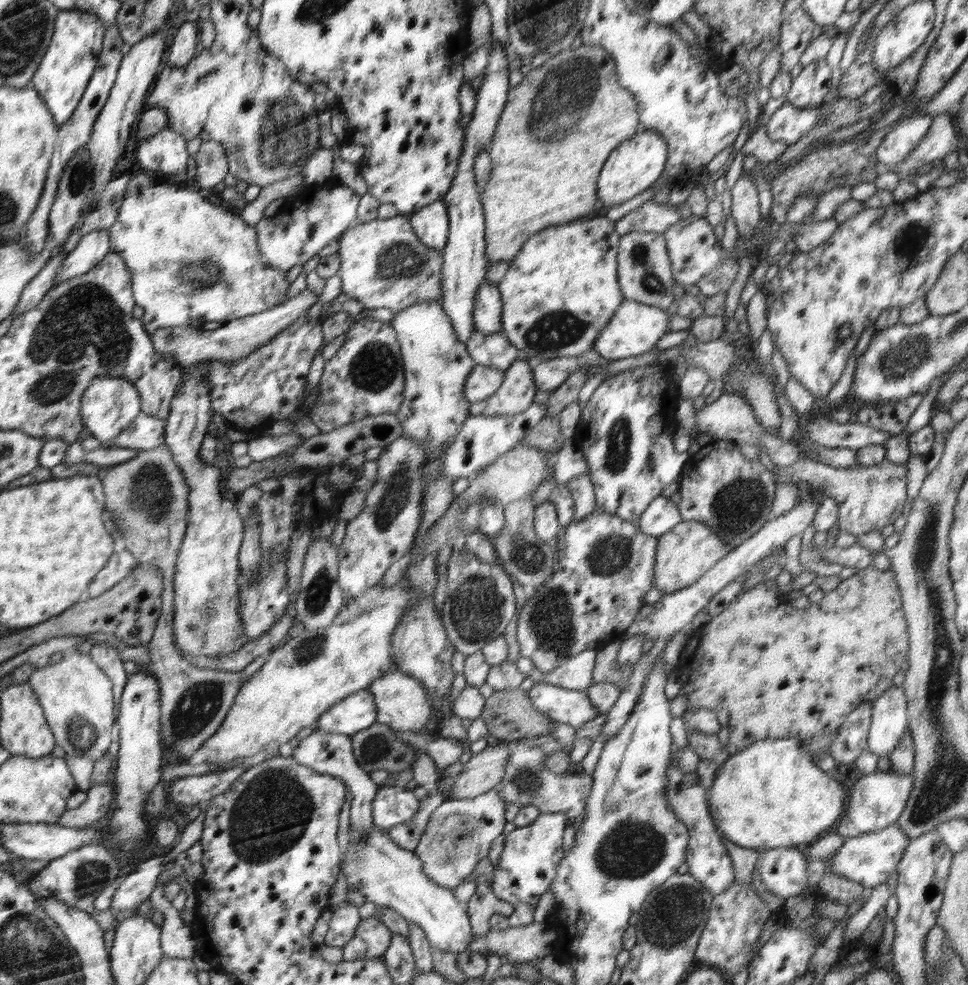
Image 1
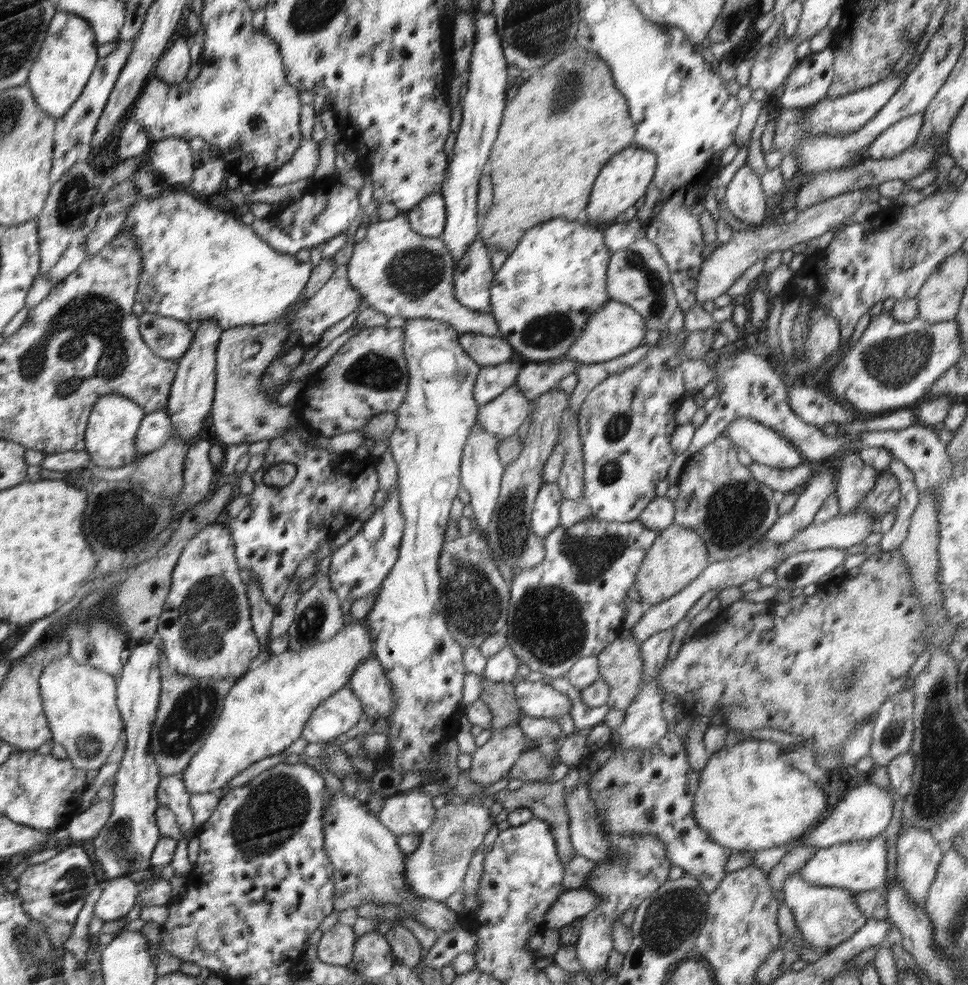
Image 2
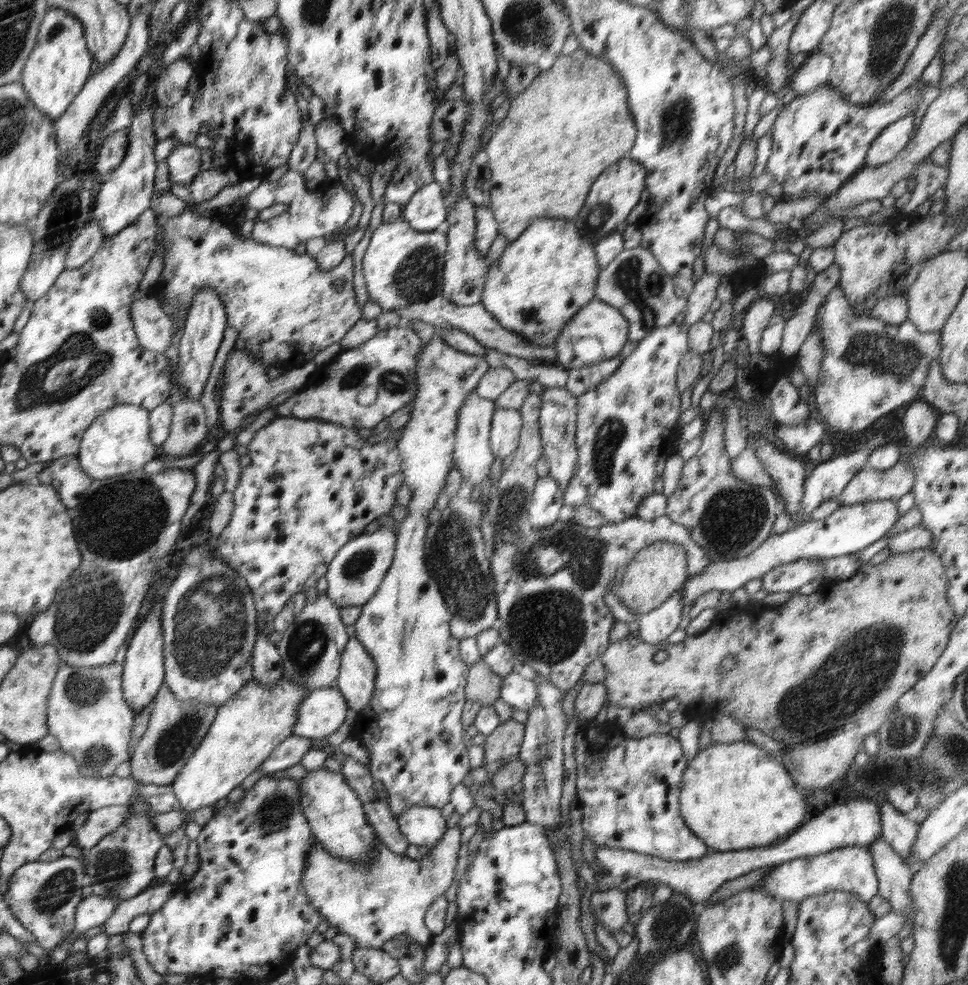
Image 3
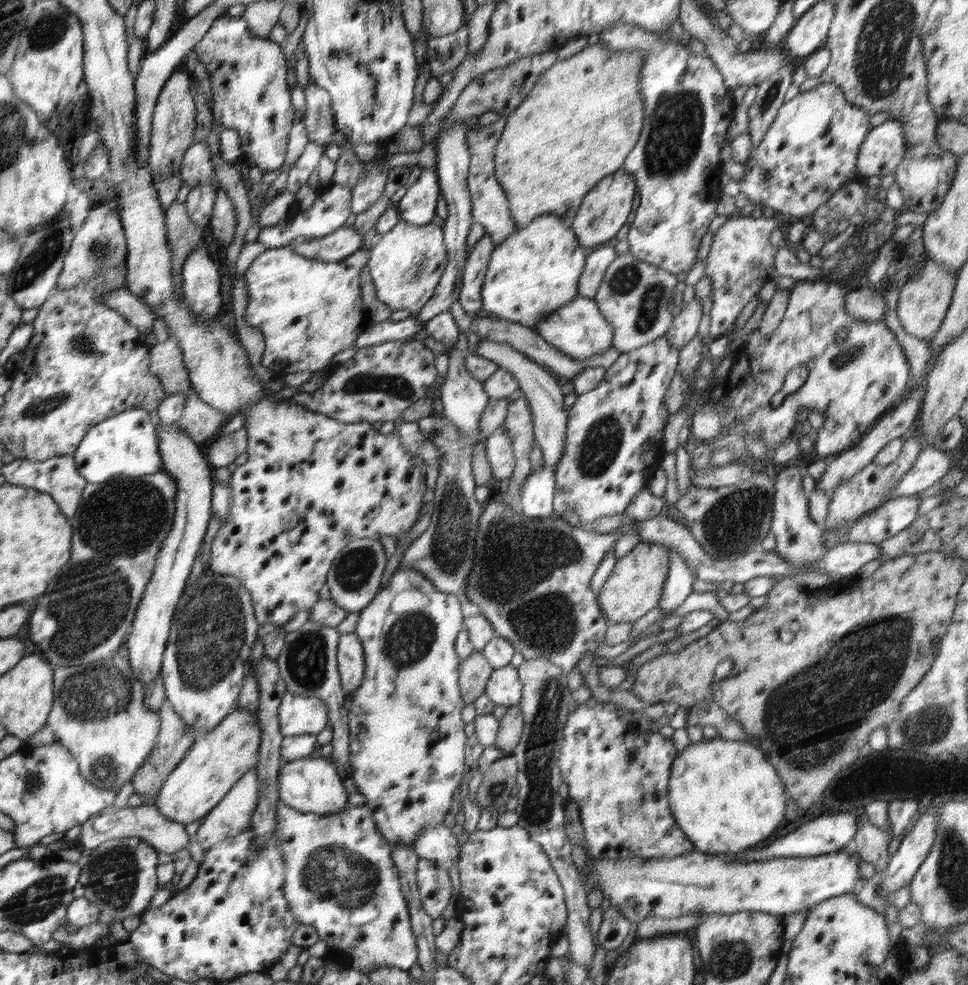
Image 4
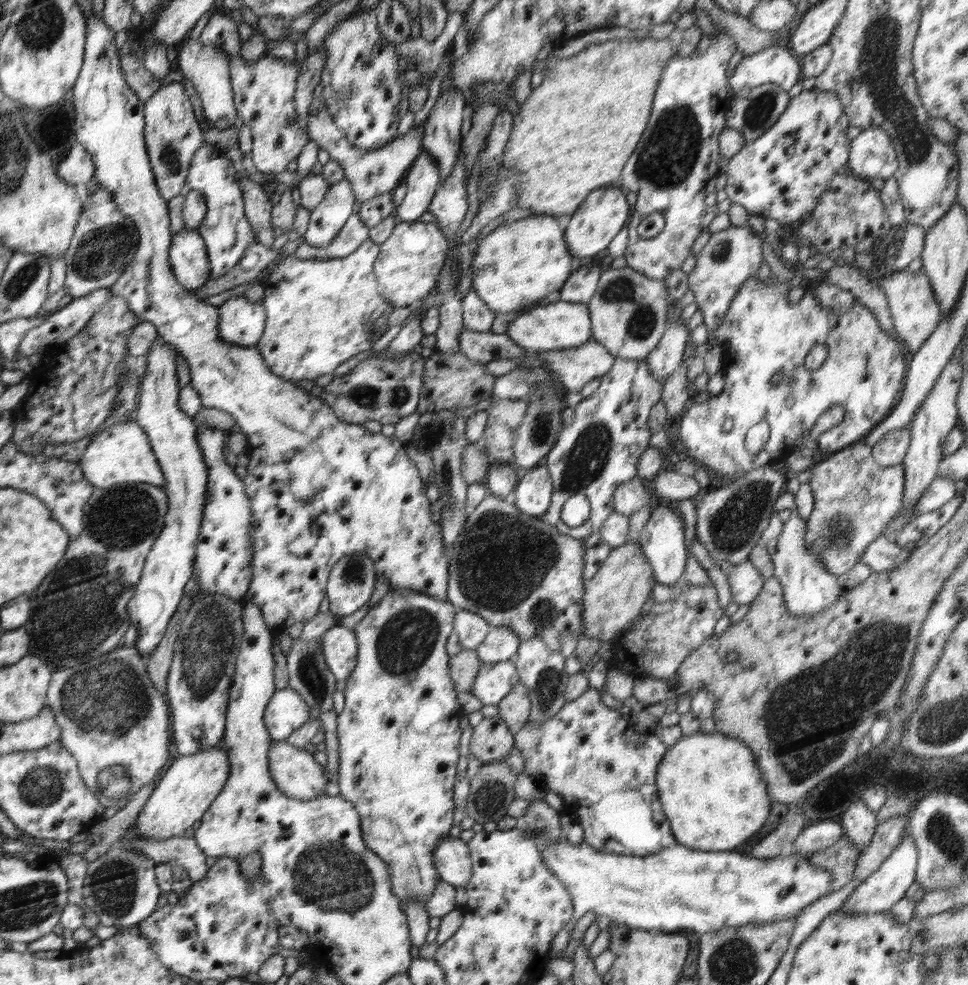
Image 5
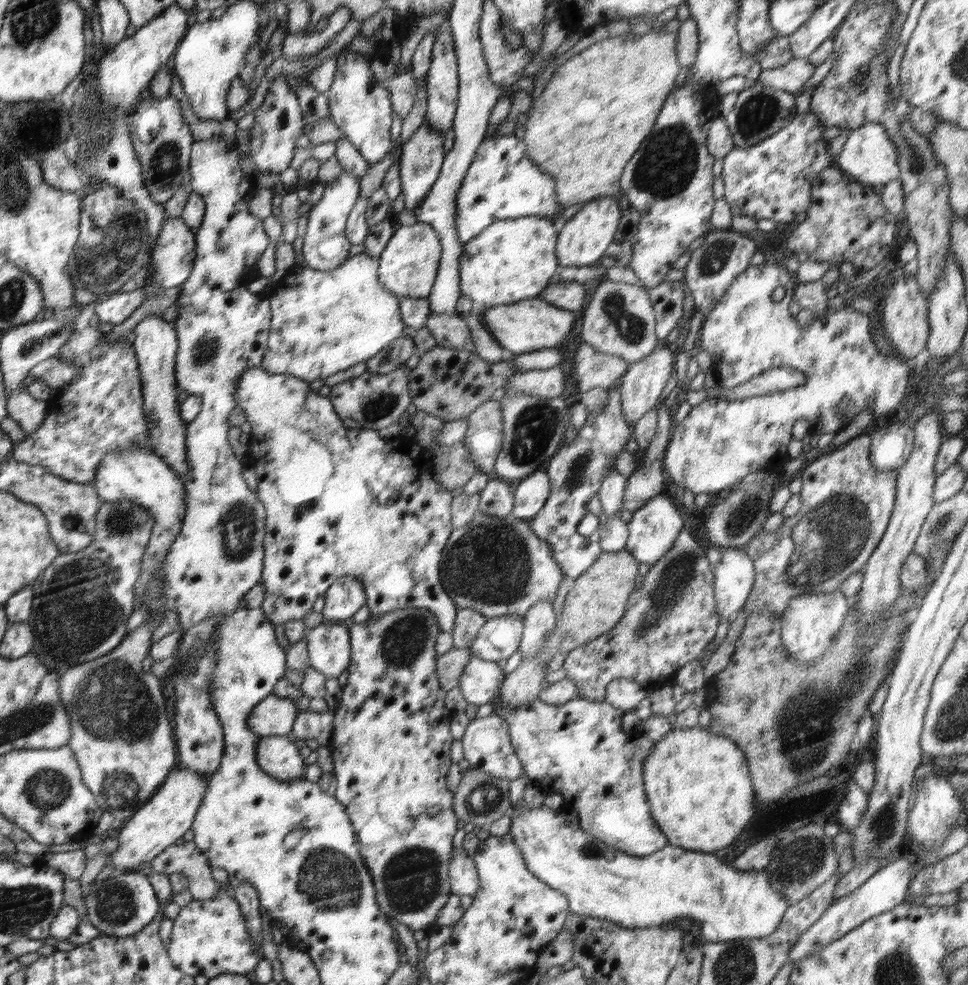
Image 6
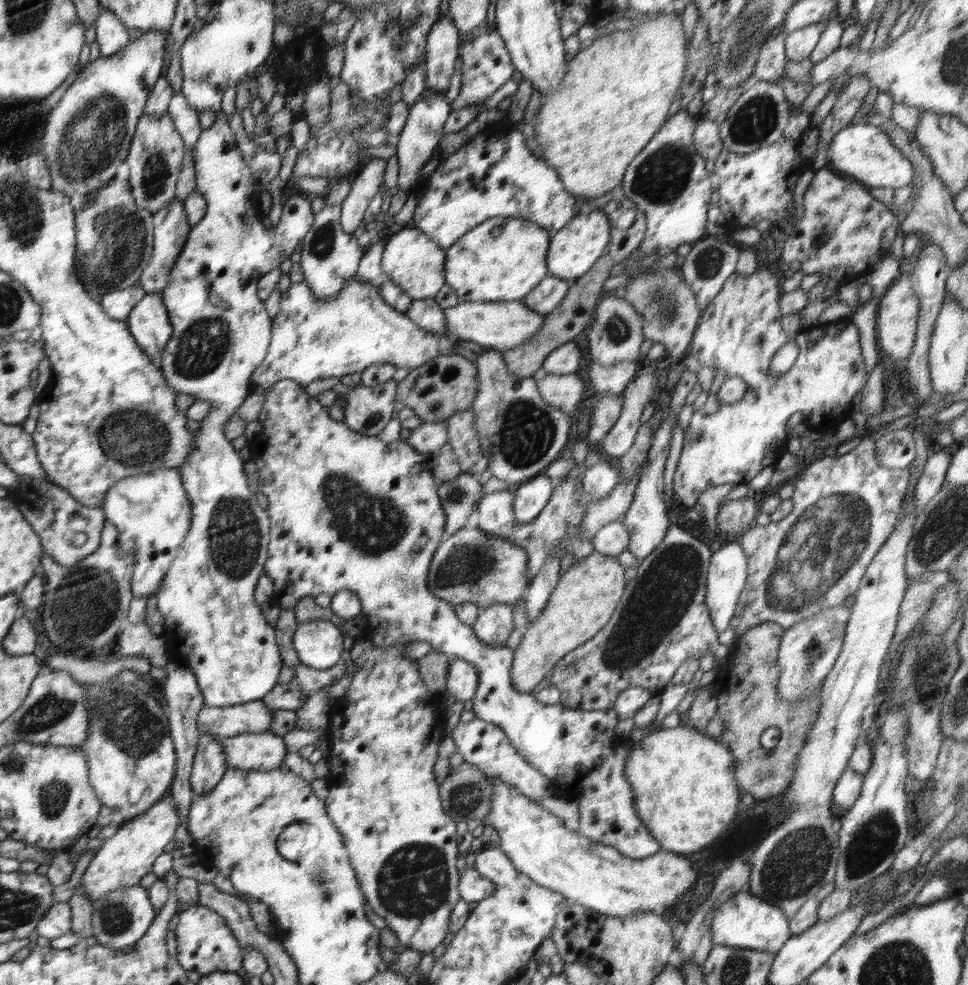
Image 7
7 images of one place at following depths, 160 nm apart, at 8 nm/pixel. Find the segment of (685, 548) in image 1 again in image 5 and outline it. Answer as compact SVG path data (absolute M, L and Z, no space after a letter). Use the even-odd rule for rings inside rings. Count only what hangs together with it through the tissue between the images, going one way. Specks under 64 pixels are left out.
M626 541L622 546L613 548L608 558L600 565L596 574L585 581L584 596L582 601L582 632L583 638L596 638L602 643L612 641L618 632L624 630L629 622L634 620L644 608L649 605L646 602L653 588L655 576L652 567L643 555L639 544L636 541Z

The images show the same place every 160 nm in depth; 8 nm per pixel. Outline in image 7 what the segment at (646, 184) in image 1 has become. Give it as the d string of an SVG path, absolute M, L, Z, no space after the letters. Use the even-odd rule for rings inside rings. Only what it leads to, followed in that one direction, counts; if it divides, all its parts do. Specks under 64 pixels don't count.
M589 208L578 215L551 237L546 257L548 275L574 281L591 271L593 264L602 256L611 237L609 219L604 210Z

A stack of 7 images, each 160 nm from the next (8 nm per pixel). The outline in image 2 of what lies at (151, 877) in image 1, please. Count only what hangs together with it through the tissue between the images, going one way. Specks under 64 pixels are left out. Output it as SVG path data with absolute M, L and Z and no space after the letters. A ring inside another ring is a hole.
M131 878L108 881L94 906L94 917L104 922L124 917L135 906L139 892L140 884Z

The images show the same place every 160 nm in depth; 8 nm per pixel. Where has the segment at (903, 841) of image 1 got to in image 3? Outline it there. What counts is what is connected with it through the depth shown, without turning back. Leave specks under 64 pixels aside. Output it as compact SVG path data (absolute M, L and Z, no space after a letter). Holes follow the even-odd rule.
M854 845L836 848L830 852L794 859L773 867L765 874L763 883L758 887L776 901L802 903L808 896L822 895L827 891L846 891L856 894L861 902L868 904L877 895L879 882L875 875L874 863L869 845Z

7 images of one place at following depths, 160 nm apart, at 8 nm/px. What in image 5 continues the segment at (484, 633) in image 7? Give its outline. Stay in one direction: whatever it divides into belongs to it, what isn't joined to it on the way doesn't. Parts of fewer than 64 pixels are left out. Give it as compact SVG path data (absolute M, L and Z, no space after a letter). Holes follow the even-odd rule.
M490 625L490 632L475 652L482 663L510 661L517 654L520 642L518 636L512 634L512 630Z

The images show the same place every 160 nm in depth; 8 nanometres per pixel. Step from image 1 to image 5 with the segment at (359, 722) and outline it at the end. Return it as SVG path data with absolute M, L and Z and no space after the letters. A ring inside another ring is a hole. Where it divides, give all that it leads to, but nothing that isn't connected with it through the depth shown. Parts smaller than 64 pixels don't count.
M292 688L276 692L268 703L263 721L272 741L284 741L310 720L310 707Z

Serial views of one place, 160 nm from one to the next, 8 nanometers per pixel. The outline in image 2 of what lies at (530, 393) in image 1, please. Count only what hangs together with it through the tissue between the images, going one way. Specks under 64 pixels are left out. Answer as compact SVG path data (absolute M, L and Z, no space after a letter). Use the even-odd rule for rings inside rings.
M514 383L500 396L479 407L476 422L482 425L489 433L493 433L498 440L513 438L516 436L518 428L524 424L528 414L530 414L530 404L531 401L523 395L523 392L519 391L517 384Z

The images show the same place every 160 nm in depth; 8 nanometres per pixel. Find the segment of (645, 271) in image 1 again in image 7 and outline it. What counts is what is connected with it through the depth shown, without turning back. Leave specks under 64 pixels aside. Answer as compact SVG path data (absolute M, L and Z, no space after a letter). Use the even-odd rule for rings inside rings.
M608 294L597 303L590 322L588 342L592 361L610 368L624 360L638 359L640 345L644 342L641 314L622 296Z

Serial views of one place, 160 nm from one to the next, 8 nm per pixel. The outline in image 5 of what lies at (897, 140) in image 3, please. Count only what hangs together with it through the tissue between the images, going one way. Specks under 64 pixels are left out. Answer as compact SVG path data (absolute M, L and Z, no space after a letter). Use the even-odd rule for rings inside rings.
M883 128L863 129L852 140L848 168L855 176L864 179L888 179L898 169L894 144Z

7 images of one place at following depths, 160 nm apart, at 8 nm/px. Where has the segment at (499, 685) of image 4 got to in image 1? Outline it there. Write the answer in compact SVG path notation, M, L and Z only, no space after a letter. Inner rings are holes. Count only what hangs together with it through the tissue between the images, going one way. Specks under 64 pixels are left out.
M535 684L527 692L532 707L546 716L578 728L601 713L590 703L585 691L567 690L554 684Z

